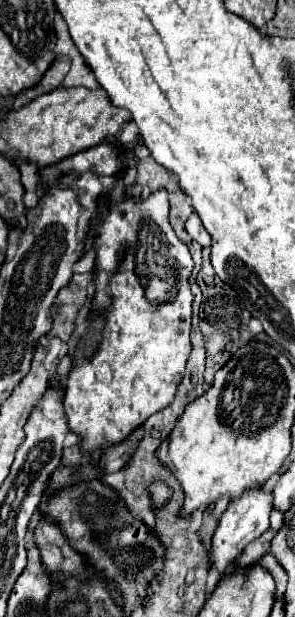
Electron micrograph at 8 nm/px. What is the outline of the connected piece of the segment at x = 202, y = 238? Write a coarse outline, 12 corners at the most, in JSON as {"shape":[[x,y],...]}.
{"shape":[[193,212],[185,222],[187,234],[201,246],[211,246],[211,236]]}

